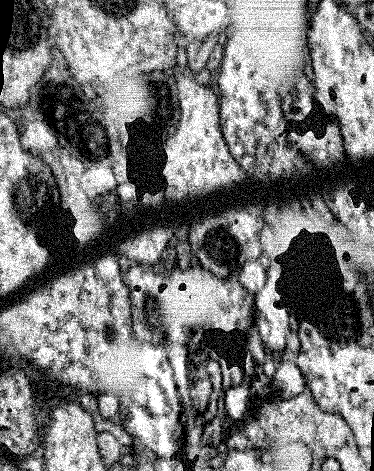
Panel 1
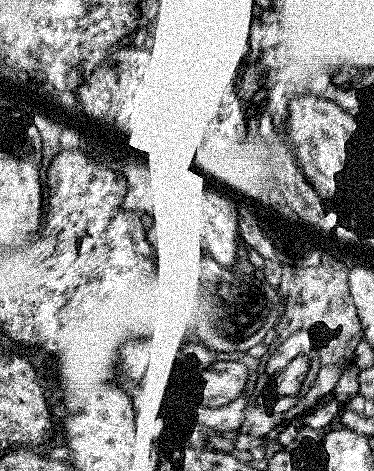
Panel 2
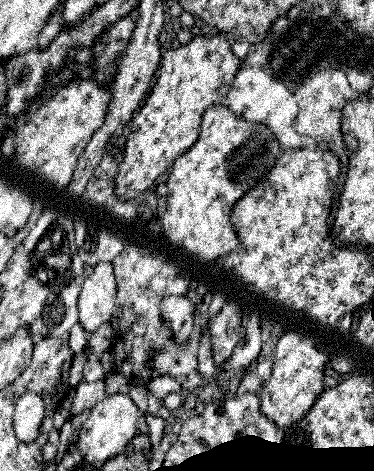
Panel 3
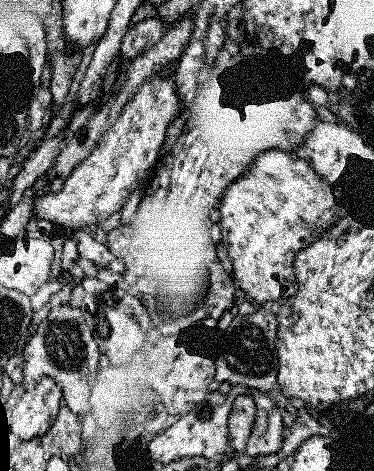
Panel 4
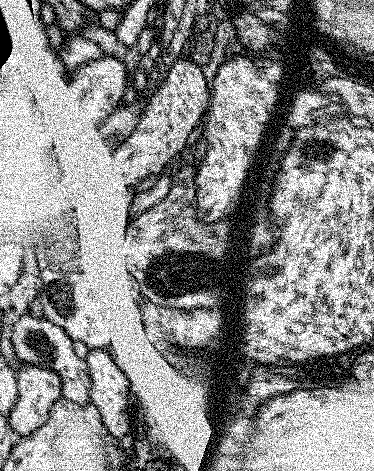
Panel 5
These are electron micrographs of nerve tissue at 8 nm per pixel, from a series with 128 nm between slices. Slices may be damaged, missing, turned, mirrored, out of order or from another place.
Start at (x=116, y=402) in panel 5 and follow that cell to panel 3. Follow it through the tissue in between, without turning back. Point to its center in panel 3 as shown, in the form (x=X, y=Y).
(x=97, y=300)

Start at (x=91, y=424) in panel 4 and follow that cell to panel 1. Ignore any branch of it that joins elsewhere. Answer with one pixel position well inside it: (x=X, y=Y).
(x=289, y=381)

